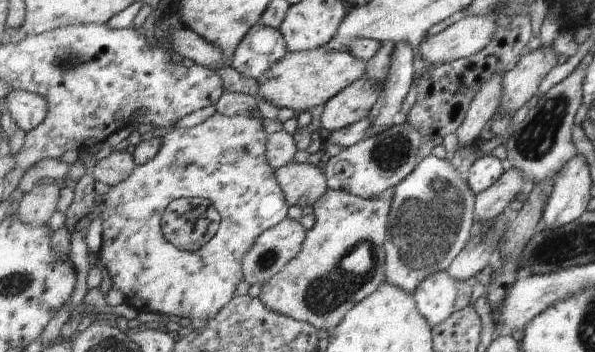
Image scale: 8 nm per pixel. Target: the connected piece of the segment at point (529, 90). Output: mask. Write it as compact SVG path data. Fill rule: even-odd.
M551 44L523 54L519 64L508 69L504 76L504 93L497 113L513 114L523 108L539 92L543 78L557 66L557 60L559 53Z

